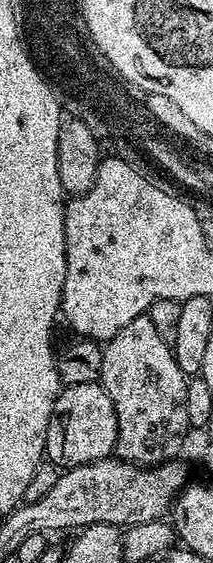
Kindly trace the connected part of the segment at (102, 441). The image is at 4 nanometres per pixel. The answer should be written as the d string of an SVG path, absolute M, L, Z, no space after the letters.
M99 381L60 388L49 419L46 460L50 464L69 469L108 460L115 452L118 434L117 411L113 411L113 399L109 399Z

